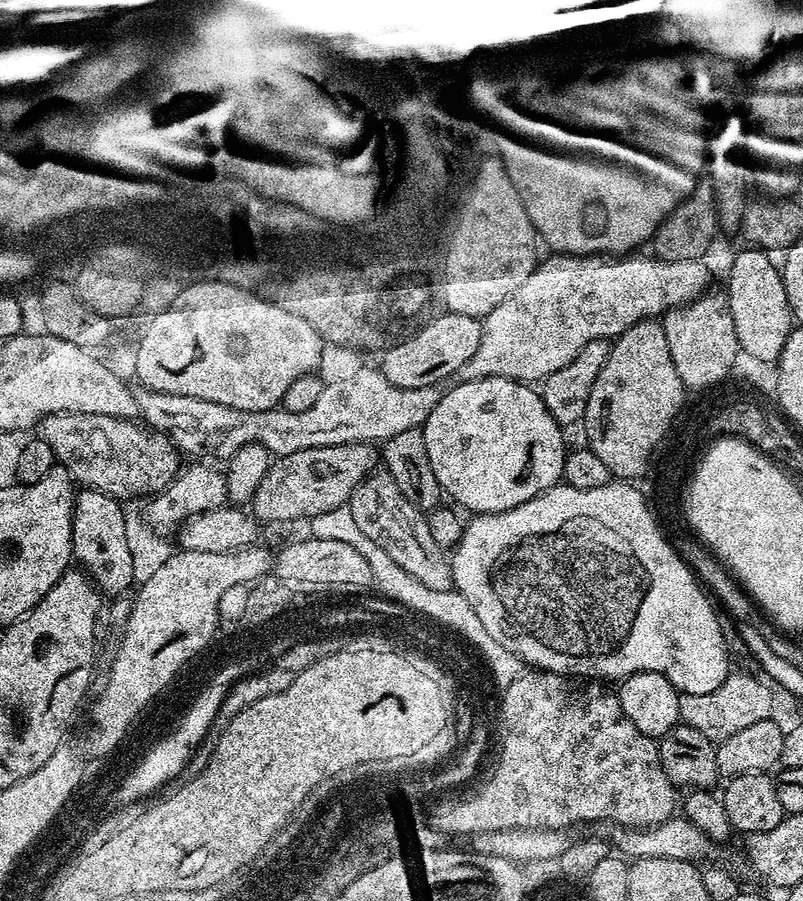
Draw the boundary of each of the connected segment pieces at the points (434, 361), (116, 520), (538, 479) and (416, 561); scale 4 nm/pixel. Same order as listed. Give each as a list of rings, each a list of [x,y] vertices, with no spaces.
[[[458,313],[445,316],[442,320],[437,320],[436,324],[432,325],[432,328],[419,331],[410,341],[403,342],[401,345],[385,351],[379,357],[381,358],[380,362],[378,362],[379,372],[384,375],[386,382],[398,388],[421,388],[431,384],[439,385],[444,382],[440,380],[447,381],[465,362],[470,358],[474,358],[474,350],[478,350],[481,327],[481,321],[474,317],[459,316]]]
[[[81,489],[74,498],[72,513],[73,557],[105,595],[120,594],[135,583],[132,556],[125,536],[125,509],[111,496],[92,489]]]
[[[488,376],[484,380],[471,380],[466,384],[458,384],[445,391],[444,397],[430,410],[430,418],[426,418],[423,426],[424,441],[426,442],[426,454],[430,454],[430,466],[434,470],[434,478],[438,478],[441,489],[448,492],[464,508],[469,508],[469,513],[483,514],[486,512],[506,512],[516,506],[522,506],[527,500],[534,499],[540,493],[555,488],[561,483],[564,475],[564,461],[566,449],[564,450],[564,436],[562,428],[557,424],[550,410],[544,405],[544,397],[535,387],[518,380],[508,380],[504,376]]]
[[[386,470],[370,474],[355,488],[348,505],[357,527],[406,574],[430,590],[453,589],[450,574],[454,570],[453,565],[449,559],[446,560],[447,553],[444,549],[432,539],[426,514],[406,498],[393,476]]]

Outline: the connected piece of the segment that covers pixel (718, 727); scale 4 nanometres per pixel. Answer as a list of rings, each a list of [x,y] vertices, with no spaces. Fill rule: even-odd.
[[[735,672],[713,691],[689,693],[685,700],[685,712],[690,729],[724,742],[746,726],[752,726],[754,722],[773,715],[775,708],[771,688],[752,675],[750,672]]]

